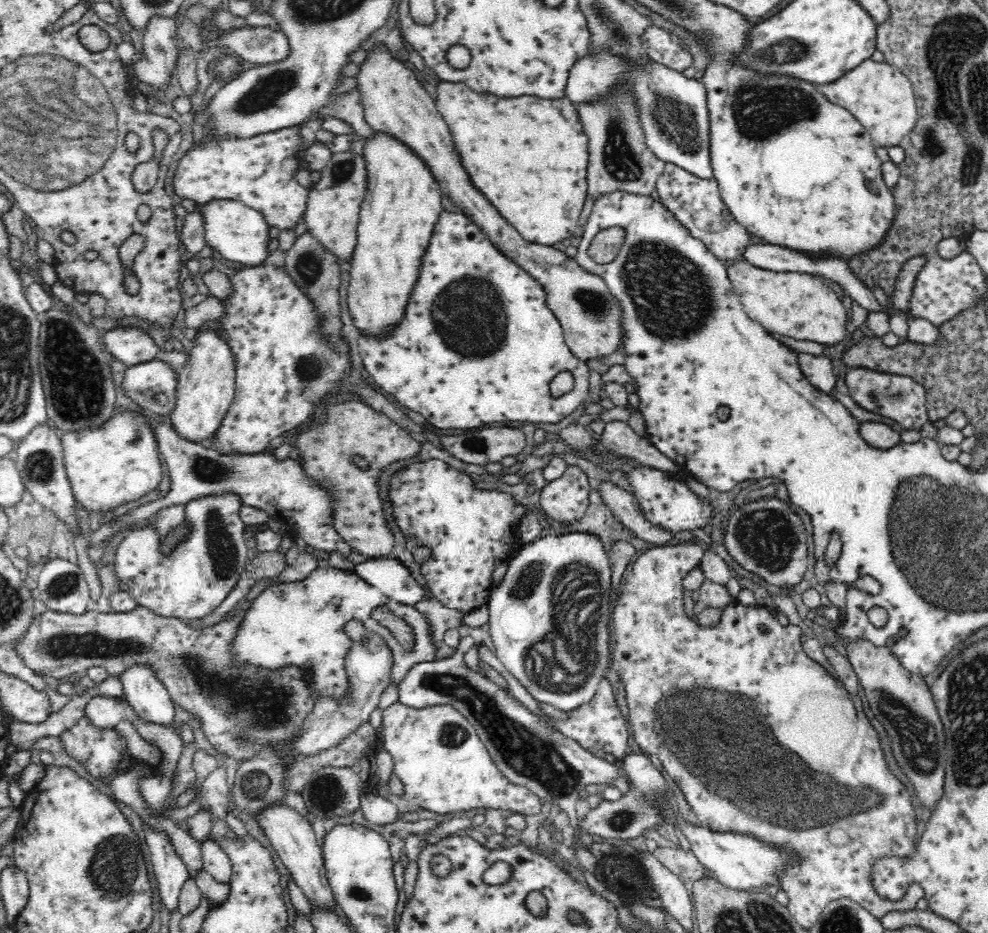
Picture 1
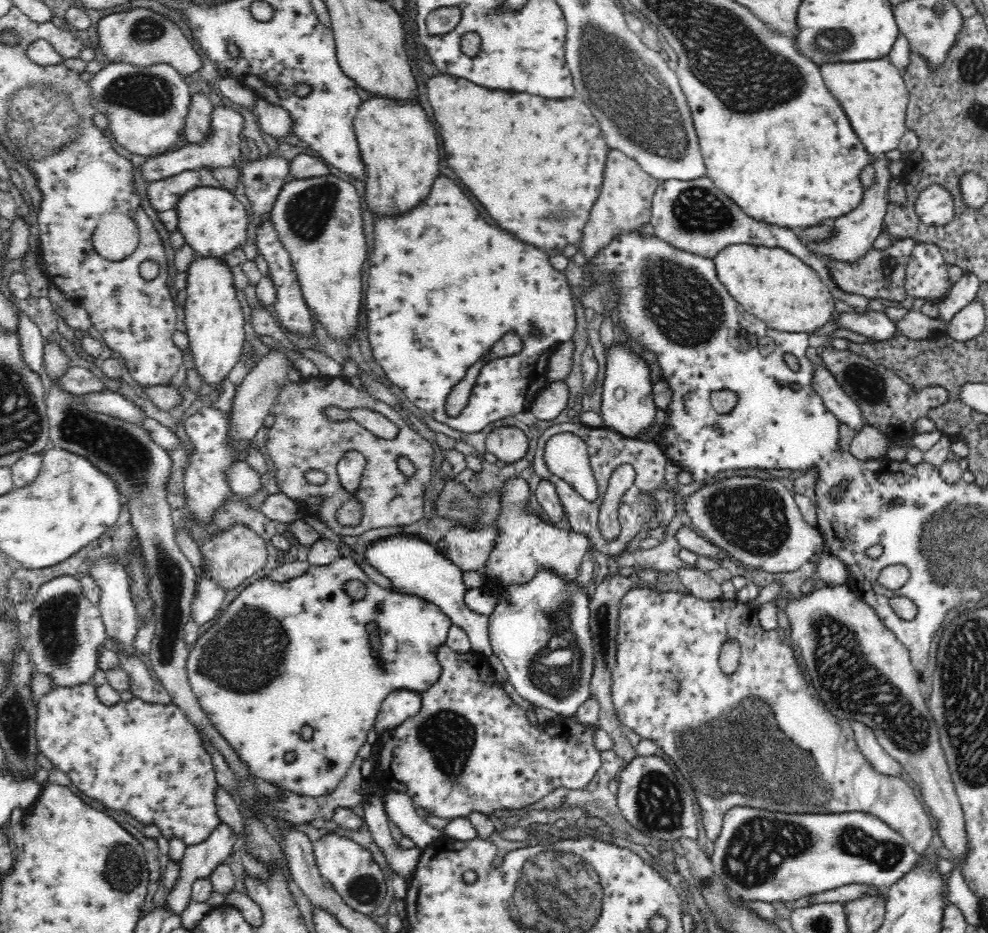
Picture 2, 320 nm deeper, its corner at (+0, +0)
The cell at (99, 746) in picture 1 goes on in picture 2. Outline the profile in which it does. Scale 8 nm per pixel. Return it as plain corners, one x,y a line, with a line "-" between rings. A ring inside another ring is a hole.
90,683
74,685
72,687
57,686
52,692
48,692
48,694
40,700
40,704
38,704
37,707
35,737
38,750
42,751
63,773
70,776
71,782
76,788
88,797
102,802
106,808
126,811
145,825
155,824
160,828
160,834
162,836
168,838
168,840
173,836
182,837
187,847
193,847
204,842
220,822
215,803
218,782
215,777
215,768
213,767
211,756
204,750
194,723
190,722
186,713
174,703
168,705
150,703
134,697
128,700
128,702
118,701
114,706
104,706
97,700
95,685

